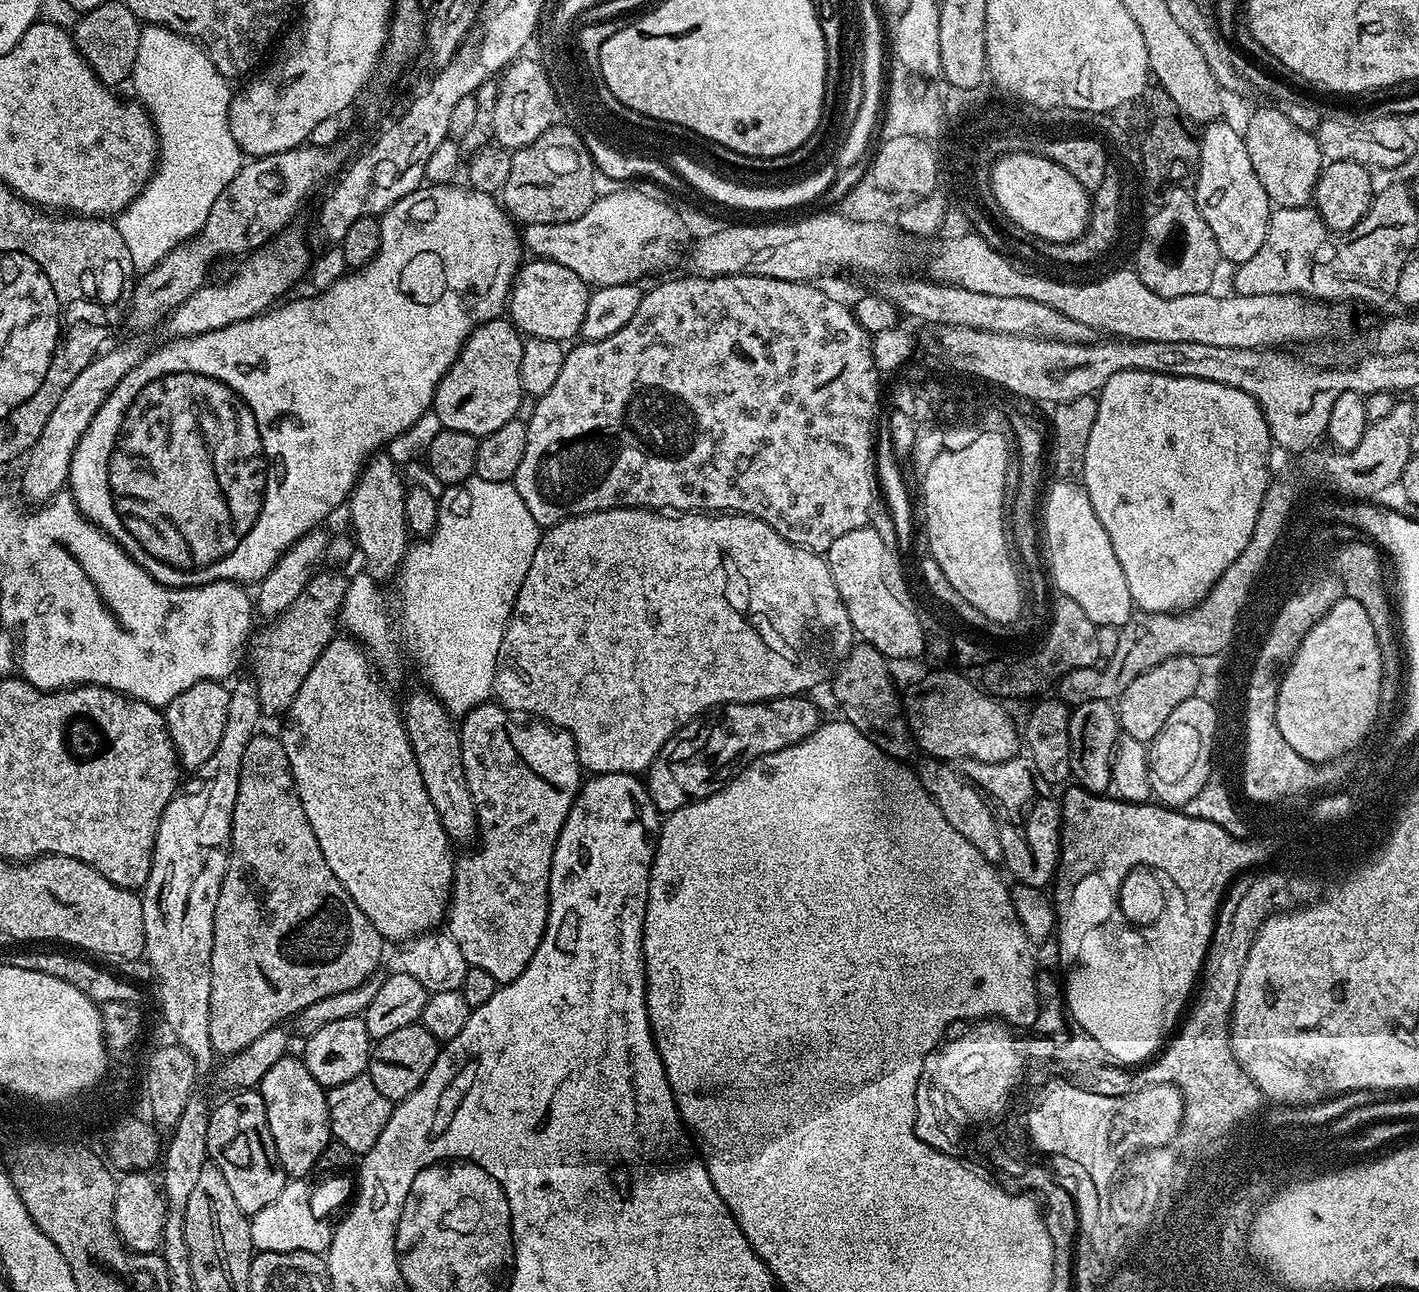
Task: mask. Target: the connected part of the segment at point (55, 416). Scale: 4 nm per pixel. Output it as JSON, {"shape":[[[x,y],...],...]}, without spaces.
{"shape":[[[124,344],[121,348],[111,348],[101,351],[96,359],[84,367],[82,374],[78,374],[78,378],[74,378],[74,382],[66,386],[62,398],[58,398],[58,406],[54,406],[50,418],[46,418],[46,426],[42,426],[38,442],[34,442],[34,446],[28,449],[23,461],[24,473],[20,476],[19,495],[29,505],[47,504],[53,496],[65,491],[74,450],[86,426],[90,426],[90,418],[98,414],[102,402],[106,402],[114,386],[118,386],[118,382],[122,382],[122,378],[126,378],[126,374],[130,374],[130,370],[134,370],[146,355],[146,348],[140,344]]]}

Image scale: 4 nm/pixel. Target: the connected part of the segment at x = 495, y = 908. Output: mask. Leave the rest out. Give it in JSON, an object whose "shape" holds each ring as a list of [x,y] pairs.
{"shape":[[[478,702],[465,712],[459,721],[460,729],[460,749],[462,750],[462,766],[466,774],[466,782],[470,786],[470,798],[474,798],[476,807],[476,826],[478,829],[478,845],[480,852],[473,856],[464,856],[455,861],[454,871],[452,873],[452,898],[448,902],[448,914],[446,917],[446,932],[458,944],[465,960],[471,967],[477,967],[486,970],[497,982],[497,985],[508,984],[534,958],[534,950],[544,937],[546,922],[548,921],[548,887],[550,886],[550,866],[554,858],[554,846],[558,842],[558,834],[566,822],[566,814],[570,814],[570,806],[576,801],[577,794],[580,793],[582,783],[582,769],[580,759],[576,753],[576,743],[574,738],[565,732],[562,728],[554,728],[547,722],[528,722],[532,724],[523,724],[523,719],[517,718],[507,708],[500,707],[499,703],[484,704]]]}

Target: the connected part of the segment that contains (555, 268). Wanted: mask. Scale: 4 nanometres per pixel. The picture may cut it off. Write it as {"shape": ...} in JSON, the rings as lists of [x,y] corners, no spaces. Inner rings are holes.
{"shape":[[[532,258],[521,263],[512,292],[508,296],[507,315],[525,337],[537,336],[561,342],[572,342],[580,336],[586,315],[590,286],[574,270],[566,270],[553,260]]]}

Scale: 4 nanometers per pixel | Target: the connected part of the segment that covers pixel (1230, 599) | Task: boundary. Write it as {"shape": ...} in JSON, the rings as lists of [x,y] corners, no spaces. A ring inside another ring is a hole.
{"shape":[[[1261,514],[1260,523],[1256,525],[1253,544],[1241,556],[1231,572],[1187,612],[1141,612],[1133,611],[1130,619],[1120,628],[1118,650],[1107,657],[1104,673],[1096,676],[1095,667],[1070,670],[1058,681],[1058,698],[1069,706],[1106,700],[1119,701],[1120,695],[1138,678],[1138,674],[1146,674],[1158,662],[1166,662],[1166,658],[1175,656],[1191,656],[1194,648],[1201,655],[1204,652],[1216,652],[1216,648],[1224,648],[1224,640],[1228,640],[1228,632],[1232,632],[1232,620],[1236,620],[1236,608],[1240,608],[1240,600],[1244,600],[1244,592],[1248,592],[1248,584],[1252,584],[1256,572],[1264,564],[1265,555],[1272,548],[1277,533],[1280,532],[1283,518],[1274,518],[1272,514]]]}

